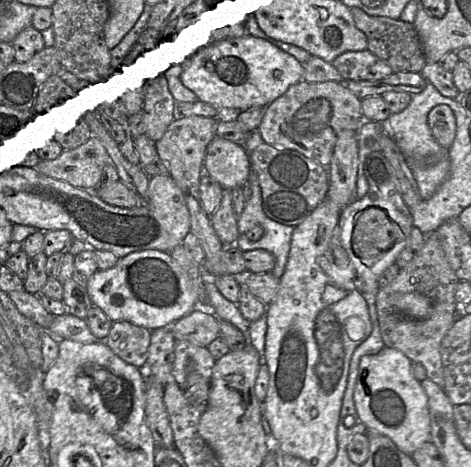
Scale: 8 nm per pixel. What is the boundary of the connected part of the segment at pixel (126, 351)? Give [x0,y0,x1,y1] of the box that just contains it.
[104,321,151,368]

